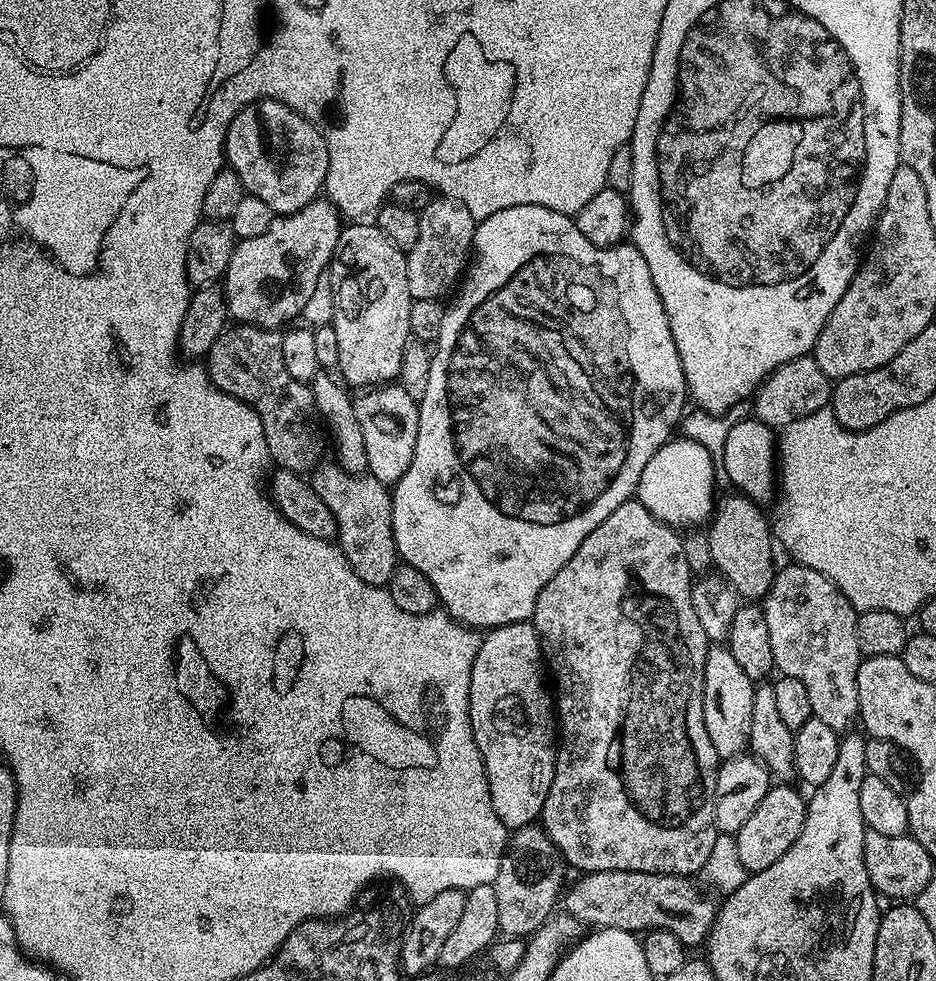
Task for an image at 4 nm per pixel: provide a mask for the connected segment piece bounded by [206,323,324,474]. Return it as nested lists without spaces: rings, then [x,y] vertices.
[[[237,323],[225,327],[214,346],[210,346],[206,367],[215,388],[237,396],[260,415],[271,463],[291,472],[308,474],[323,457],[320,456],[324,452],[324,444],[320,441],[322,420],[317,413],[311,387],[288,373],[288,364],[284,361],[284,340],[280,335],[279,331],[258,328],[255,324]]]

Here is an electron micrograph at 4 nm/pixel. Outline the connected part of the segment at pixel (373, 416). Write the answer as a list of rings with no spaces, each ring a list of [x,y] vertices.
[[[385,382],[361,391],[355,397],[354,414],[358,418],[358,426],[362,426],[362,442],[366,442],[367,475],[378,478],[378,482],[383,484],[395,486],[414,458],[414,446],[418,442],[419,403],[410,398],[398,382]]]

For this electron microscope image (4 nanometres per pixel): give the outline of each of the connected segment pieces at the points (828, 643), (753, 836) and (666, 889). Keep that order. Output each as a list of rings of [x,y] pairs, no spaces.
[[[788,562],[785,568],[783,565],[777,571],[770,590],[763,598],[762,607],[766,614],[766,627],[770,633],[770,650],[774,650],[775,671],[780,676],[798,678],[798,682],[806,686],[812,715],[826,722],[826,726],[830,726],[830,730],[837,734],[847,733],[857,723],[860,714],[856,679],[862,653],[858,646],[856,629],[857,609],[853,608],[850,601],[836,589],[830,578],[818,574],[818,570],[810,570],[795,562]]]
[[[780,782],[769,787],[766,798],[758,802],[758,810],[754,810],[754,814],[750,814],[750,818],[746,818],[745,824],[734,834],[738,858],[750,874],[774,866],[774,862],[778,862],[778,858],[782,858],[782,854],[786,854],[786,850],[794,846],[798,834],[802,834],[806,800],[803,795],[800,797],[792,786],[791,783]]]
[[[610,870],[590,872],[579,878],[581,880],[569,892],[567,889],[563,893],[562,908],[564,904],[563,911],[569,917],[572,915],[584,924],[592,924],[588,926],[593,929],[617,928],[644,934],[661,928],[677,936],[686,946],[692,946],[707,941],[708,931],[716,920],[717,901],[712,901],[707,896],[709,893],[687,876]]]

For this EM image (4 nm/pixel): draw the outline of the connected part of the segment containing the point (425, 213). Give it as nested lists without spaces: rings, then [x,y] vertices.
[[[433,198],[419,214],[418,242],[414,242],[406,254],[406,282],[416,302],[447,297],[457,287],[474,248],[478,223],[477,217],[472,217],[475,216],[473,209],[462,206],[459,200],[447,198]]]

